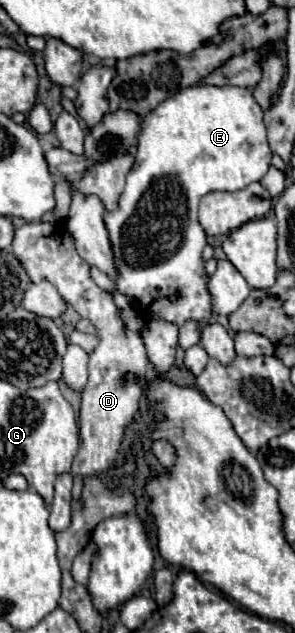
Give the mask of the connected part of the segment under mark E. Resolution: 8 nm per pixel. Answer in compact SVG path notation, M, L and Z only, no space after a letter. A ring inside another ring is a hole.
M208 84L182 88L178 94L158 104L142 120L136 162L126 176L126 188L120 196L120 206L118 210L106 212L104 216L120 270L116 288L136 298L142 316L162 318L176 324L184 324L188 318L194 318L200 324L208 322L212 316L212 306L204 280L206 272L202 250L206 246L206 234L198 222L198 202L202 196L214 190L236 192L252 182L260 182L270 168L270 160L272 152L266 142L262 108L256 104L248 88L218 88Z

